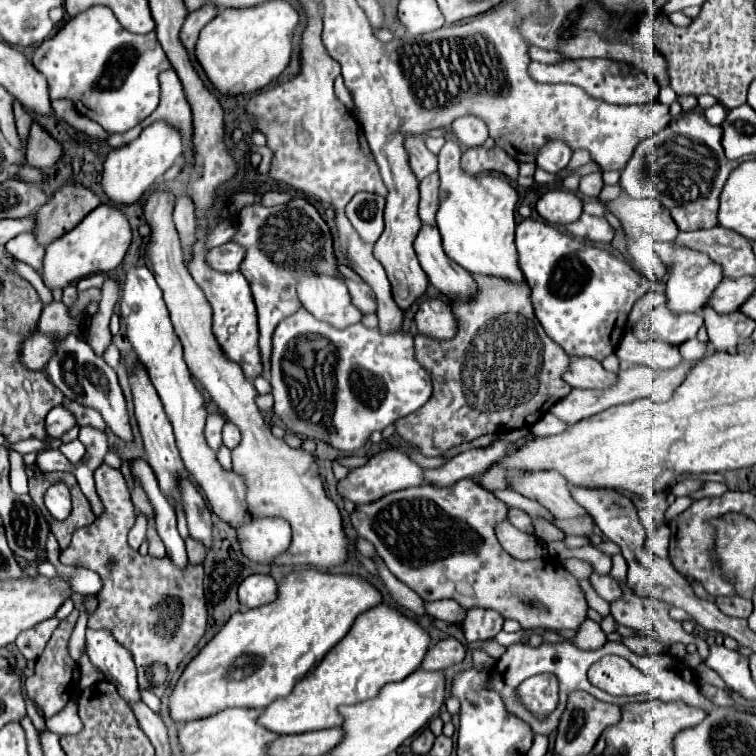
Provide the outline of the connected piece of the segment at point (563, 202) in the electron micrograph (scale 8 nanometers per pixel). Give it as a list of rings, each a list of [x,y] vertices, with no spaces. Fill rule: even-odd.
[[[550,190],[538,200],[536,210],[550,224],[570,224],[582,214],[582,200],[568,190]]]

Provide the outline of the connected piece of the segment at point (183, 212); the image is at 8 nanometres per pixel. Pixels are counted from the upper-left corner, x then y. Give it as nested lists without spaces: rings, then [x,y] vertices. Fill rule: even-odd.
[[[180,194],[176,198],[176,208],[174,208],[174,224],[182,240],[184,254],[188,254],[188,244],[192,244],[192,224],[194,224],[194,202],[190,196]]]

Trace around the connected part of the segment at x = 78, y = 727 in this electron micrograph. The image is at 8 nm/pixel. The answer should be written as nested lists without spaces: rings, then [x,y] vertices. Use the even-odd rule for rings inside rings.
[[[70,700],[60,714],[48,718],[46,724],[48,724],[50,732],[54,732],[54,734],[58,734],[58,736],[78,734],[78,732],[82,732],[82,728],[84,728],[84,726],[82,726],[82,720],[80,720],[80,716],[78,716],[78,708],[76,708],[76,702],[74,702],[74,700]]]

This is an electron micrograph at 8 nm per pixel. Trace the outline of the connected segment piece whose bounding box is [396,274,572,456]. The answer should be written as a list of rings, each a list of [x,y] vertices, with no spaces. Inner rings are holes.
[[[472,274],[472,278],[478,288],[470,300],[450,300],[458,324],[456,336],[450,340],[432,340],[430,336],[418,334],[414,338],[418,360],[432,372],[434,392],[428,404],[396,422],[396,432],[410,444],[418,446],[424,456],[442,456],[446,450],[482,434],[504,434],[516,428],[530,428],[572,390],[572,386],[562,380],[562,374],[568,368],[568,354],[550,340],[540,326],[528,284],[524,280],[504,280],[482,274]]]

